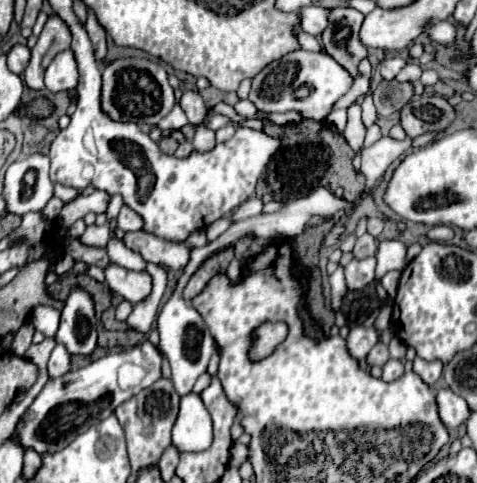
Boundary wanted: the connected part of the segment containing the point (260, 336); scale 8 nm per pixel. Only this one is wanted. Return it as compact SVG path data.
M267 322L263 324L257 332L255 332L255 344L251 348L251 356L253 358L261 358L271 354L271 350L283 342L283 338L287 336L287 324L285 322Z

